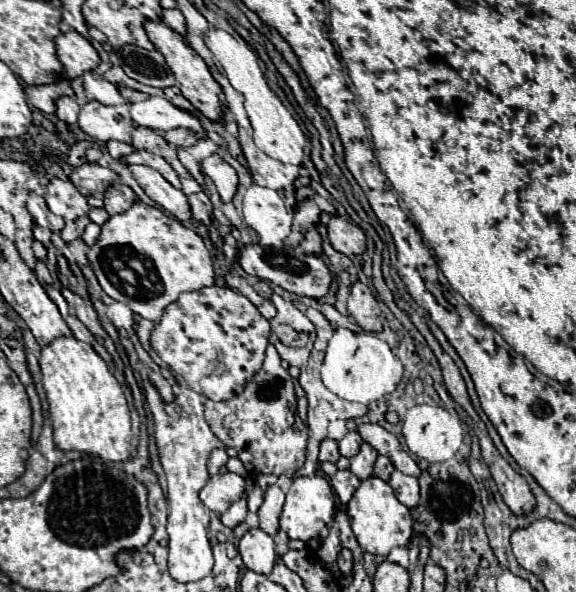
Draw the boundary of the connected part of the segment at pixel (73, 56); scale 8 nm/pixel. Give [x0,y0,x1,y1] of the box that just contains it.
[56,30,100,80]

